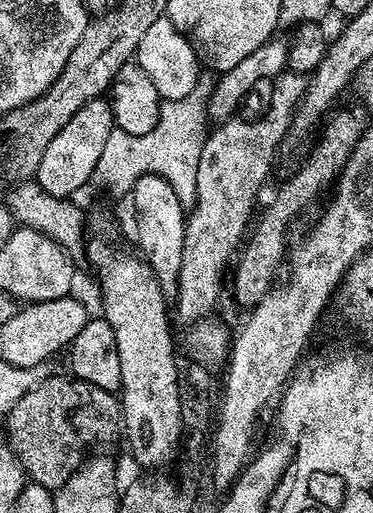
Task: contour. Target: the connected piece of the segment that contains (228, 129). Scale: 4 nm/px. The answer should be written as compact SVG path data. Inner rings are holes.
M285 71L273 81L274 89L270 92L270 109L263 120L255 124L245 124L239 118L231 118L219 123L218 128L209 133L203 152L200 154L199 170L196 173L197 202L186 220L186 237L183 242L183 266L179 278L179 296L176 301L178 316L182 320L202 322L211 315L210 312L218 304L222 296L222 279L226 276L226 267L234 256L234 251L241 249L244 244L242 235L251 227L250 215L254 212L254 203L258 200L258 191L274 164L274 151L287 139L292 127L294 112L302 95L306 92L308 80L301 72Z

